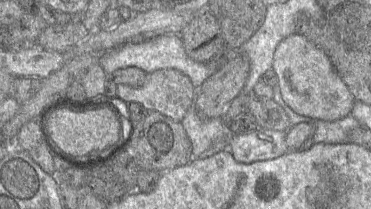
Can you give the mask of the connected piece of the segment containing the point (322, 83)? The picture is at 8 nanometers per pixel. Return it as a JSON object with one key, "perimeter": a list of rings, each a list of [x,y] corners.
{"perimeter":[[[295,33],[287,36],[277,45],[274,51],[272,69],[277,75],[283,100],[295,113],[323,121],[339,120],[351,113],[355,99],[347,85],[336,72],[326,53],[304,36]]]}

